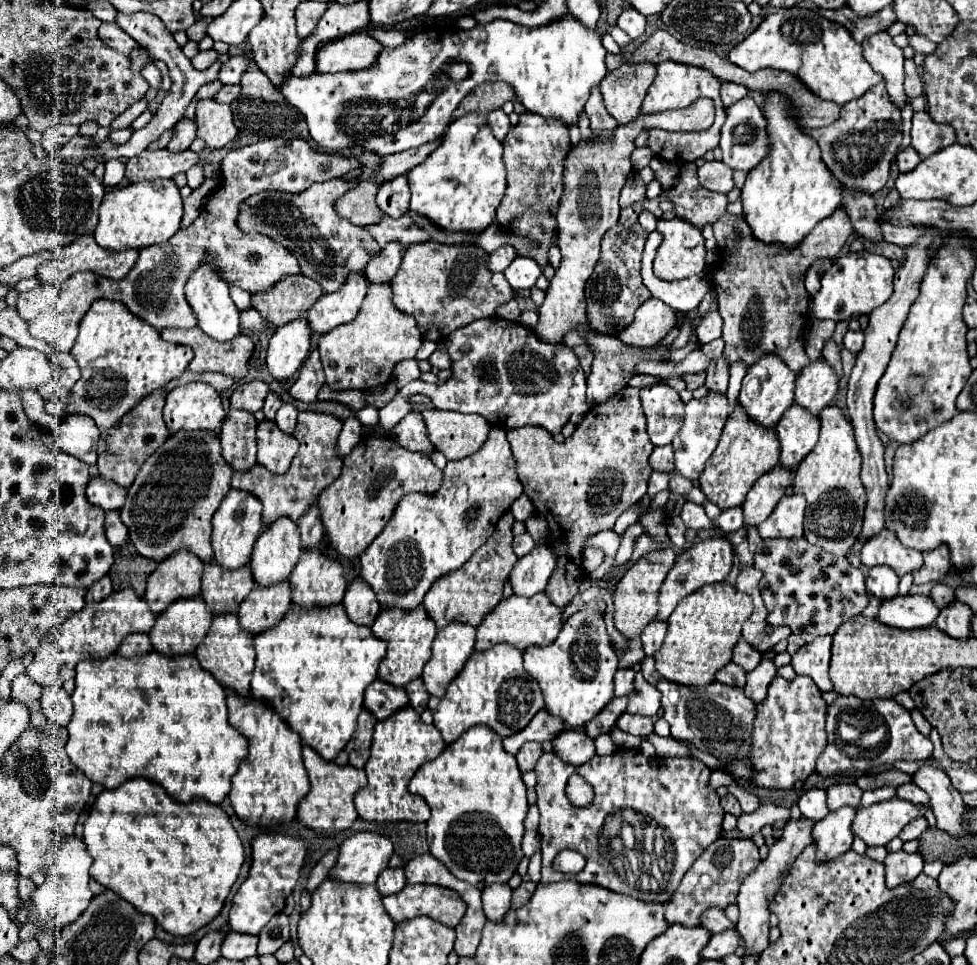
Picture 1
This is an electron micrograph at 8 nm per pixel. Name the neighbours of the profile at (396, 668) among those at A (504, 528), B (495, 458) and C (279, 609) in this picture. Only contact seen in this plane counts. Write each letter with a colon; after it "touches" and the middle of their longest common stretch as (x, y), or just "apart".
A: touches (430, 617)
B: touches (402, 608)
C: apart

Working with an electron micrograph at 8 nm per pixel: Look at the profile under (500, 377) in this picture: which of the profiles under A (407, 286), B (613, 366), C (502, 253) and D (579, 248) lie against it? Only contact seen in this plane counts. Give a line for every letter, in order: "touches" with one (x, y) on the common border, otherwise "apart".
A: touches (467, 324)
B: touches (585, 392)
C: apart
D: touches (545, 340)

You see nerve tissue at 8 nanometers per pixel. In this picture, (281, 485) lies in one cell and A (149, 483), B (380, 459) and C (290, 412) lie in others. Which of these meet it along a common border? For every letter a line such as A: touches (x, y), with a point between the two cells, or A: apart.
A: touches (231, 478)
B: touches (333, 481)
C: touches (296, 422)

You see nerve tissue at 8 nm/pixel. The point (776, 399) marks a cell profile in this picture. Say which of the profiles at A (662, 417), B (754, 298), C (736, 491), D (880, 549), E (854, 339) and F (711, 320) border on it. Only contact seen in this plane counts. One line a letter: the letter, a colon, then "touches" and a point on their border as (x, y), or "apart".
A: apart
B: touches (779, 356)
C: touches (753, 419)
D: apart
E: apart
F: apart

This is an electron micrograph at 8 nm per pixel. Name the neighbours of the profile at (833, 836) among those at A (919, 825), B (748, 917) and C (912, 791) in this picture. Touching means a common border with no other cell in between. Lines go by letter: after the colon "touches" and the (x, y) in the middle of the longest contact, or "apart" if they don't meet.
A: apart
B: touches (810, 832)
C: apart

